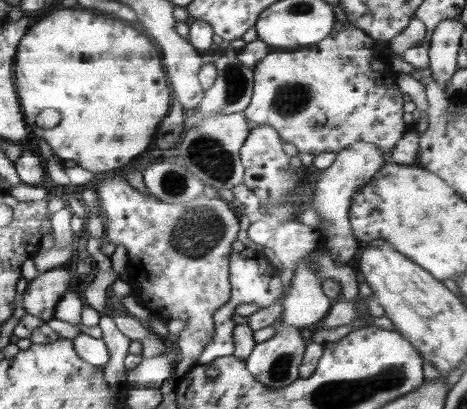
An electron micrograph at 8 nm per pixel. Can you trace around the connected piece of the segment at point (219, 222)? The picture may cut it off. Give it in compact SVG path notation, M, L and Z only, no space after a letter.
M120 174L117 177L103 177L99 185L101 186L97 186L96 192L103 215L108 220L102 234L103 240L116 245L121 243L125 247L127 257L124 272L129 273L129 285L134 283L131 285L133 295L137 295L137 299L151 315L159 314L167 320L175 319L179 313L188 315L184 329L178 333L177 341L182 357L175 369L175 376L181 378L198 365L202 352L214 337L214 313L228 304L233 295L230 257L237 244L239 219L221 198L208 198L202 194L190 203L167 203L151 193L138 192Z

